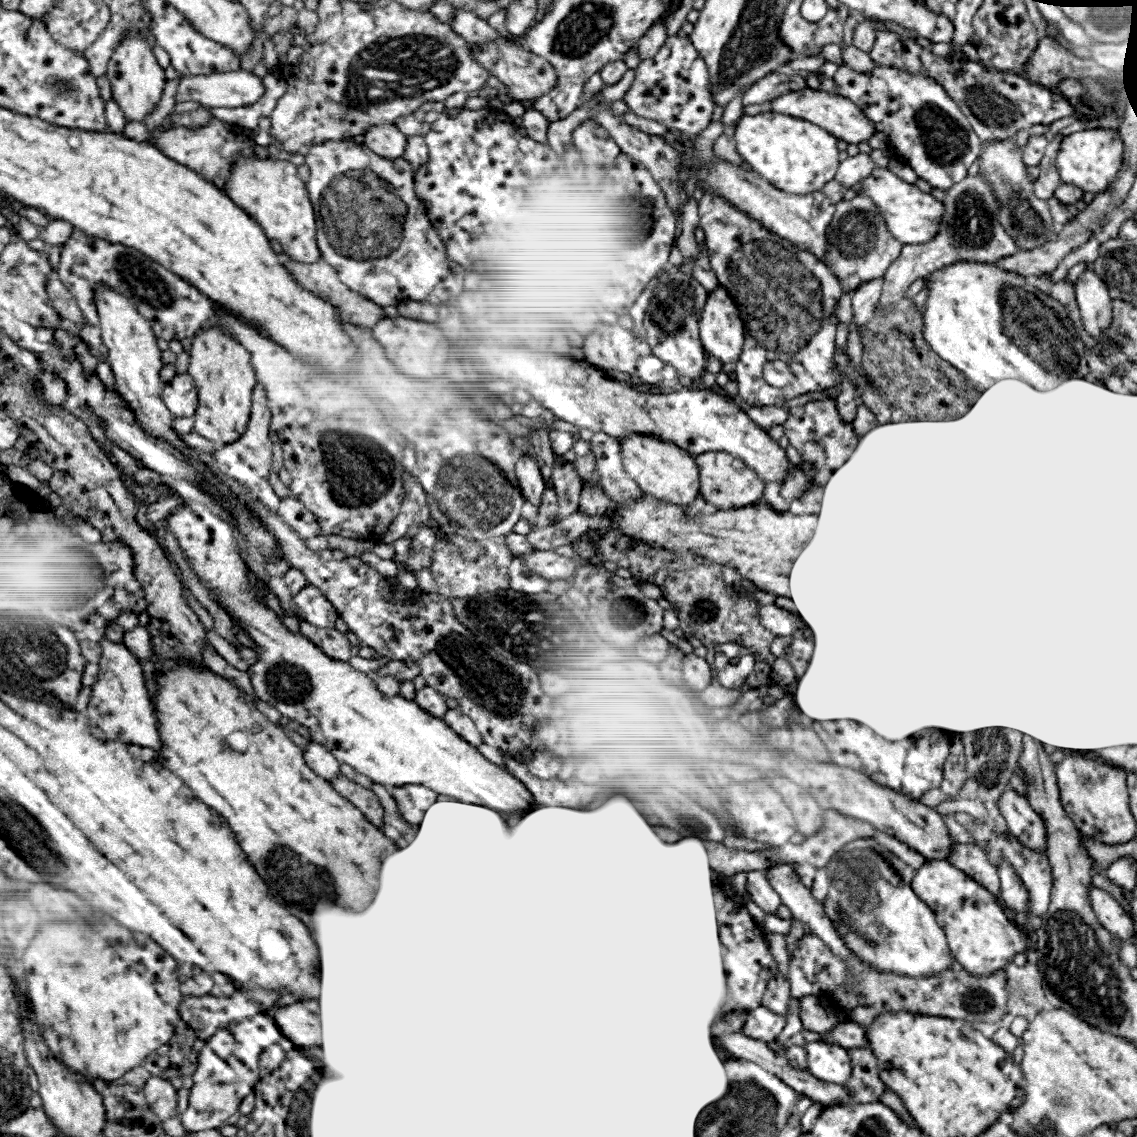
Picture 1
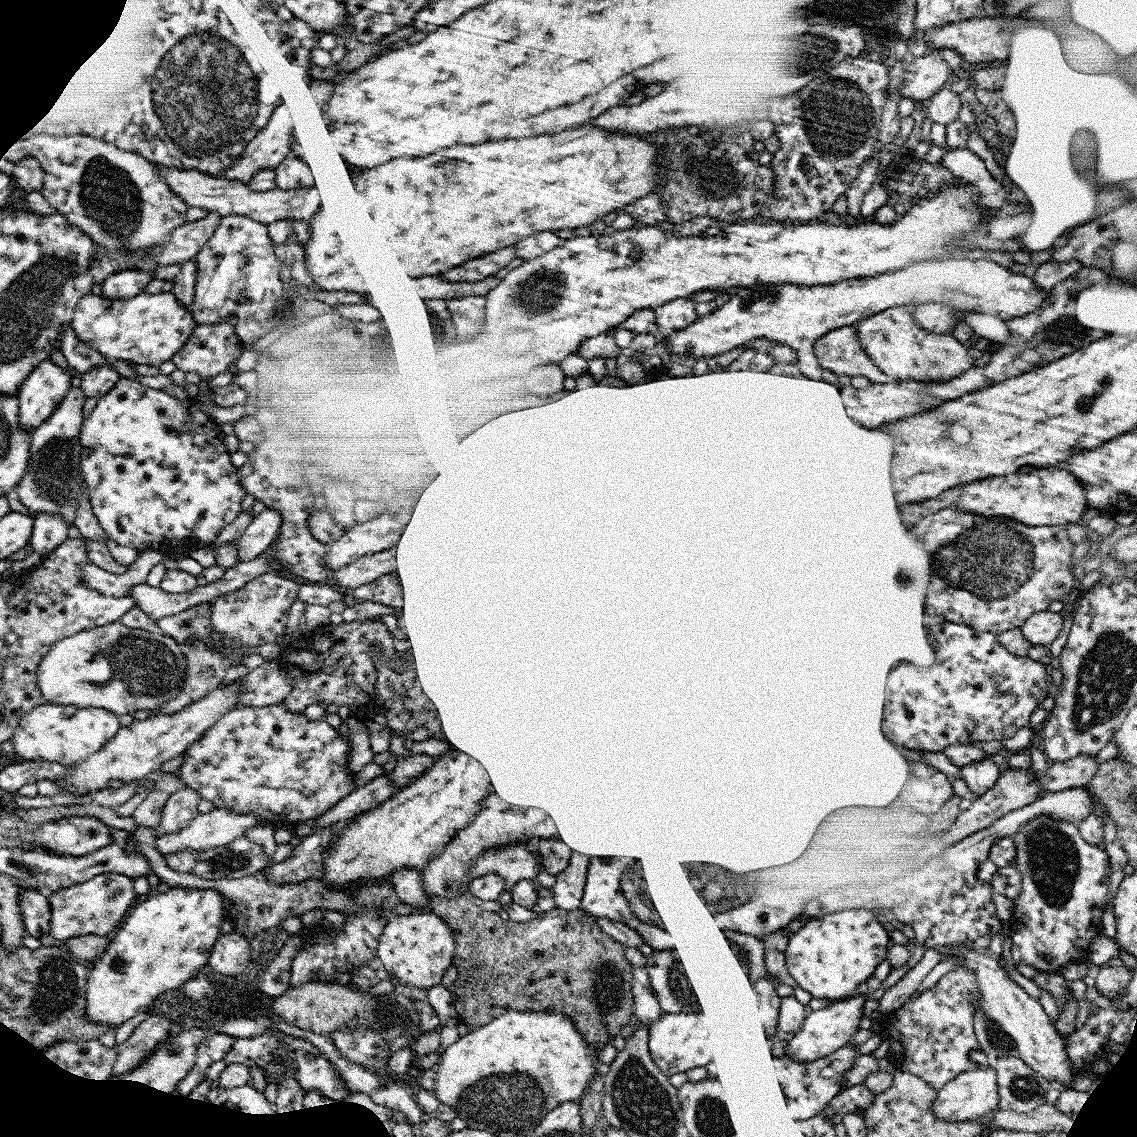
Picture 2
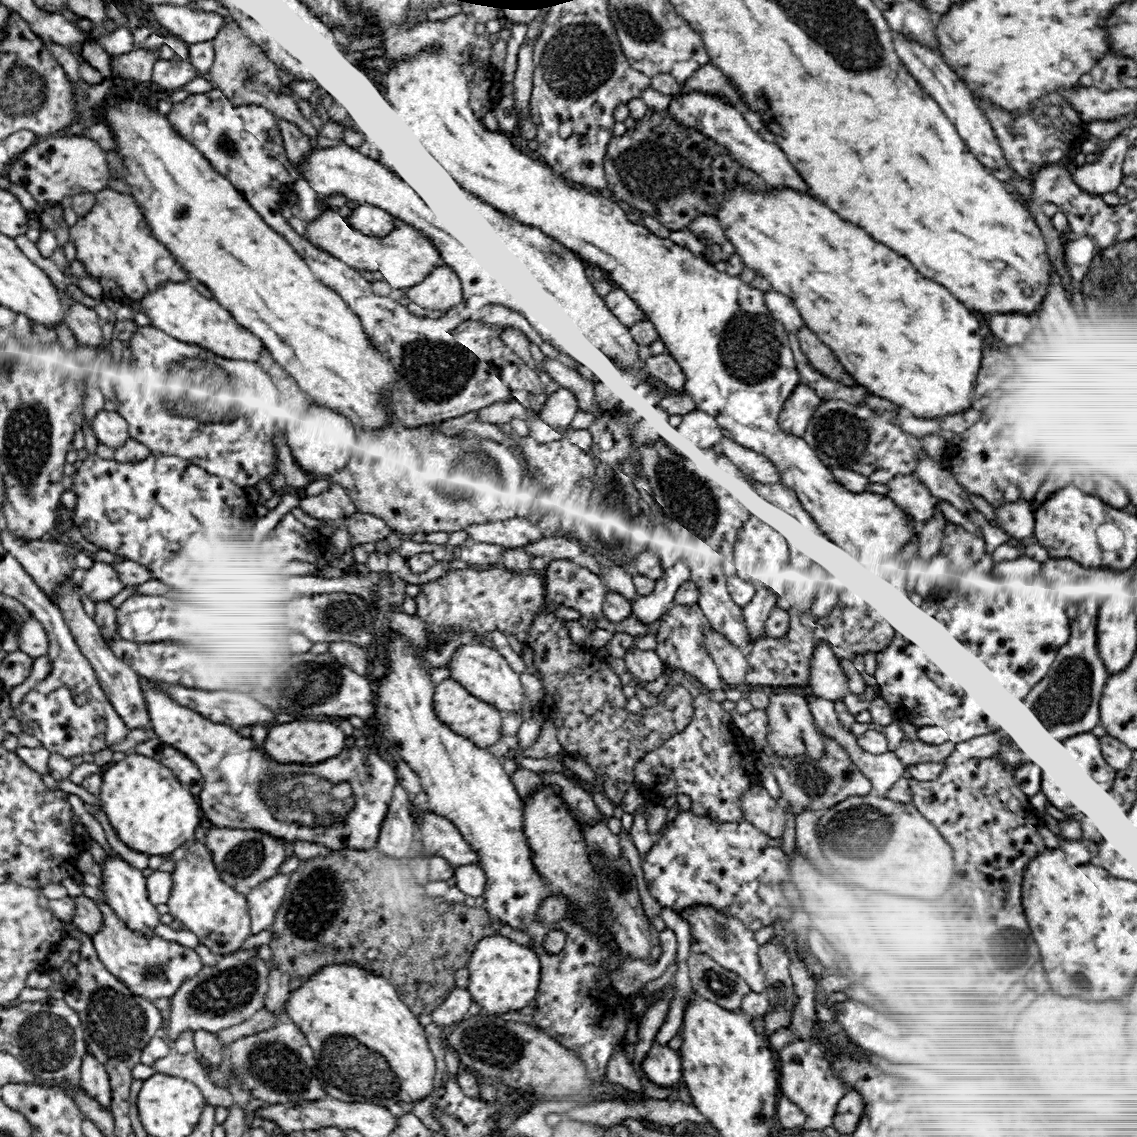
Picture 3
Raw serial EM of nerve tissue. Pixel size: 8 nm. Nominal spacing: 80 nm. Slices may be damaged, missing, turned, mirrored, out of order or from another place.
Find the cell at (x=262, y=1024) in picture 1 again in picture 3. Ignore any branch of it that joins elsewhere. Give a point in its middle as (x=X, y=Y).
(x=1102, y=178)

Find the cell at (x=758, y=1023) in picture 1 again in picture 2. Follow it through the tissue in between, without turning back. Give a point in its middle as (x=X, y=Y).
(x=48, y=531)

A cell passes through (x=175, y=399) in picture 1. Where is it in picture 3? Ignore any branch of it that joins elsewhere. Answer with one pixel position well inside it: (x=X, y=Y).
(x=372, y=223)

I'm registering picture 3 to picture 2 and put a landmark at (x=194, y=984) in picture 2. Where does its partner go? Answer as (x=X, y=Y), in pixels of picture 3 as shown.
(x=684, y=1103)

